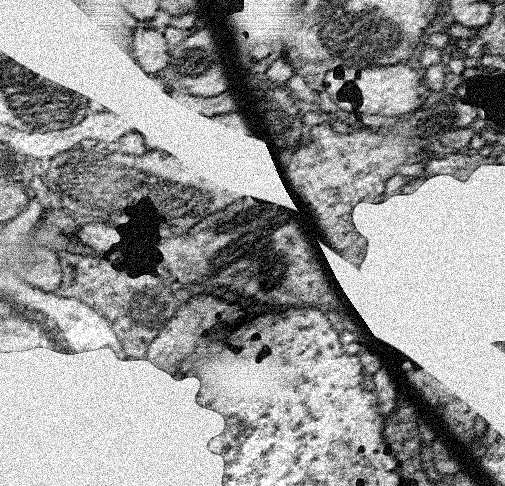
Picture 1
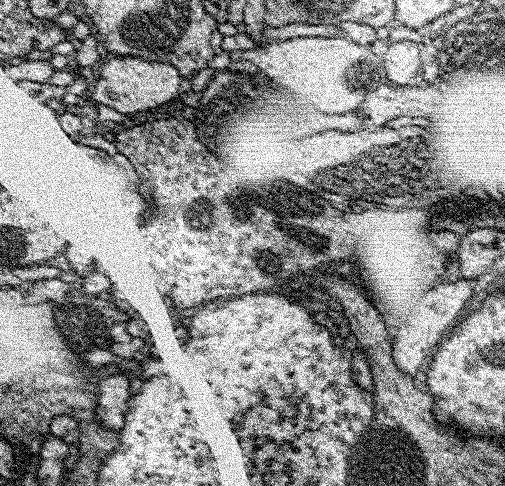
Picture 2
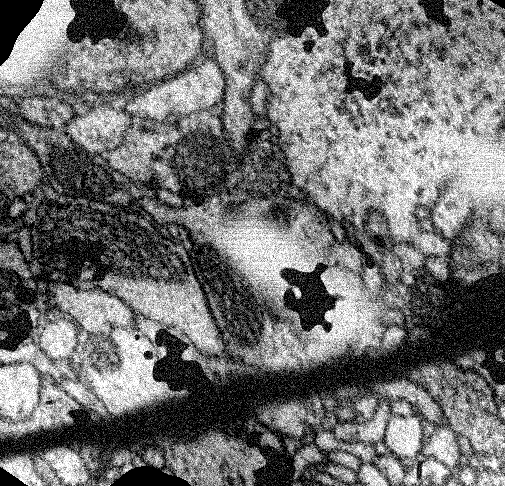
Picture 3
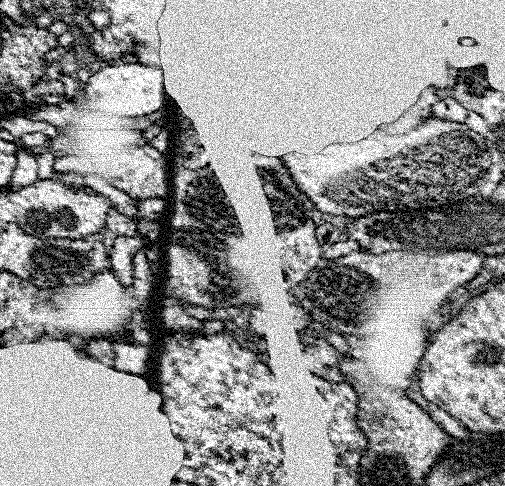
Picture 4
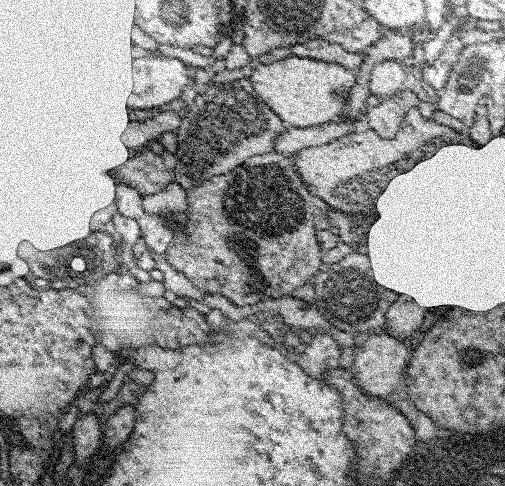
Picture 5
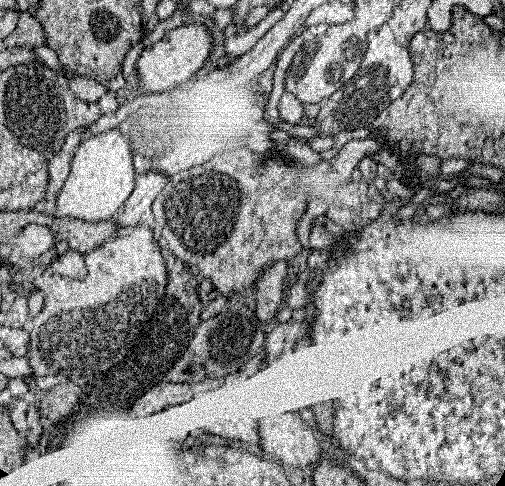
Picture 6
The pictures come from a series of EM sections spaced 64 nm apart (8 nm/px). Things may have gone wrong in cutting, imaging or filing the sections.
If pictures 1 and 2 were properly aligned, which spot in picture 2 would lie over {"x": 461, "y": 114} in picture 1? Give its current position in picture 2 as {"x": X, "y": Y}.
{"x": 62, "y": 103}

